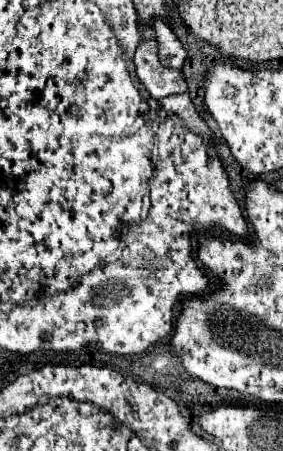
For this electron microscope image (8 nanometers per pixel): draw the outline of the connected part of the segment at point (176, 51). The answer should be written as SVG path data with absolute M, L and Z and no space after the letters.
M156 21L156 35L158 35L158 43L160 43L160 61L164 67L172 67L172 69L182 69L184 61L186 61L186 49L182 47L182 43L178 41L178 37L174 35L174 31L164 23L164 21Z

